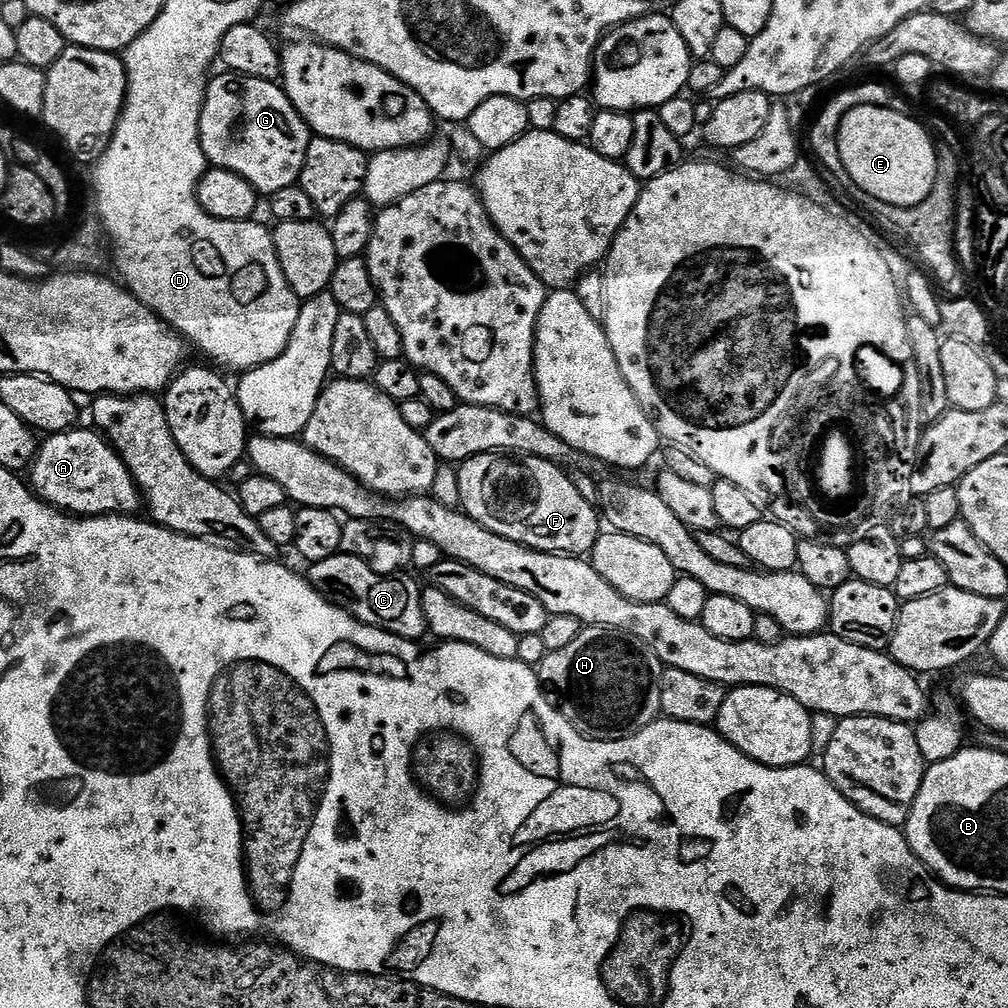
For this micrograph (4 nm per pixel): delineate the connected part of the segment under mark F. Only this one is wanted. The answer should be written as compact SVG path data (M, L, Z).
M487 452L486 454L478 454L474 458L463 461L459 465L456 477L458 478L458 486L460 487L460 503L463 511L467 512L470 519L478 522L486 530L490 530L502 538L510 538L510 542L518 542L528 548L536 548L539 552L559 552L561 554L583 557L585 554L591 553L594 542L598 539L602 531L602 517L599 511L597 511L593 504L586 502L586 498L582 498L582 494L578 494L571 475L561 465L551 464L549 460L543 460L537 456L521 456L506 452Z

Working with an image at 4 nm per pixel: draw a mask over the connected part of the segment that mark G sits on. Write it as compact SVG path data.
M227 70L221 73L221 76L213 75L209 79L208 92L204 96L200 115L200 141L204 157L208 159L211 167L225 168L246 178L256 188L257 193L270 198L278 190L286 190L286 186L299 181L300 171L306 162L306 150L314 133L300 117L279 83L250 78Z

